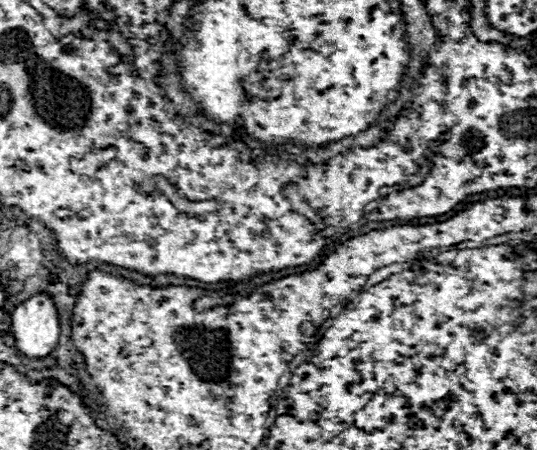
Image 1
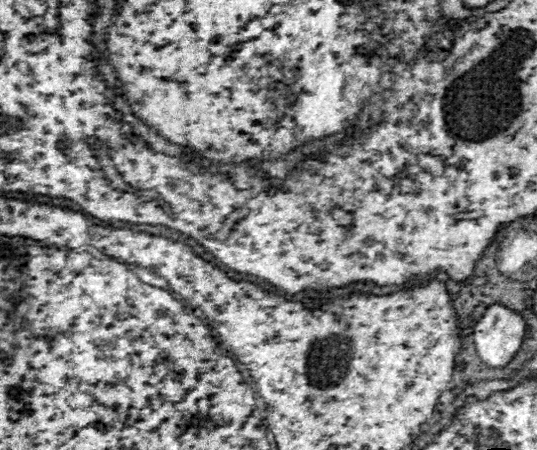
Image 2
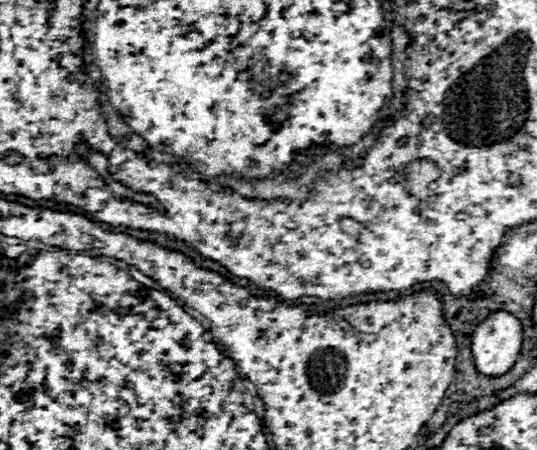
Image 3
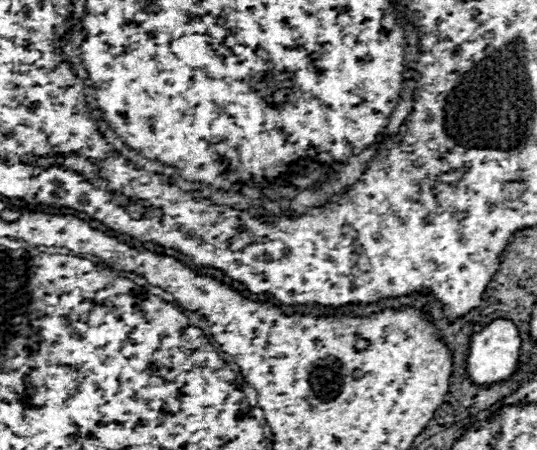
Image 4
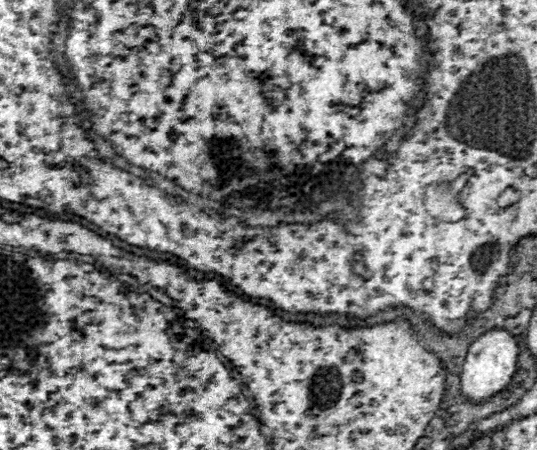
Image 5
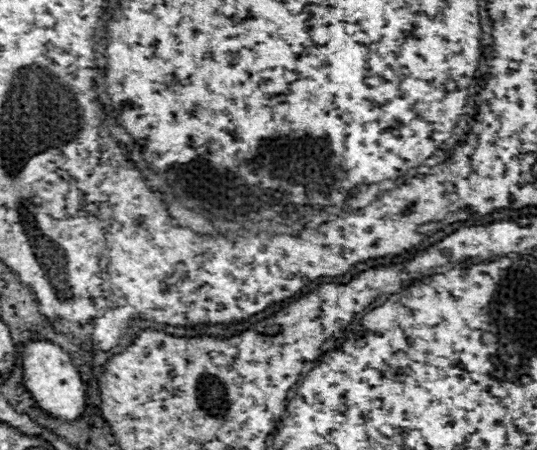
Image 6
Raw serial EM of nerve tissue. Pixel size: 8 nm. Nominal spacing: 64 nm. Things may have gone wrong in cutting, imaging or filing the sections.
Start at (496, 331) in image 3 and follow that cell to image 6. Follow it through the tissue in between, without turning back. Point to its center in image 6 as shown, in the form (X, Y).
(51, 380)

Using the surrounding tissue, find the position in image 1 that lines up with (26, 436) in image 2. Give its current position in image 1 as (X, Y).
(510, 436)

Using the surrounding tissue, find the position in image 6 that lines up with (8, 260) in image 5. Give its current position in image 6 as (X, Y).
(528, 260)

